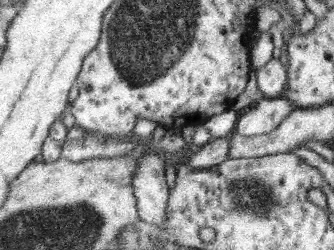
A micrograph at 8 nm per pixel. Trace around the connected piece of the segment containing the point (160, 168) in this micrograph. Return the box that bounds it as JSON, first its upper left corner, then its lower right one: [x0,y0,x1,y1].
[133,152,171,229]

